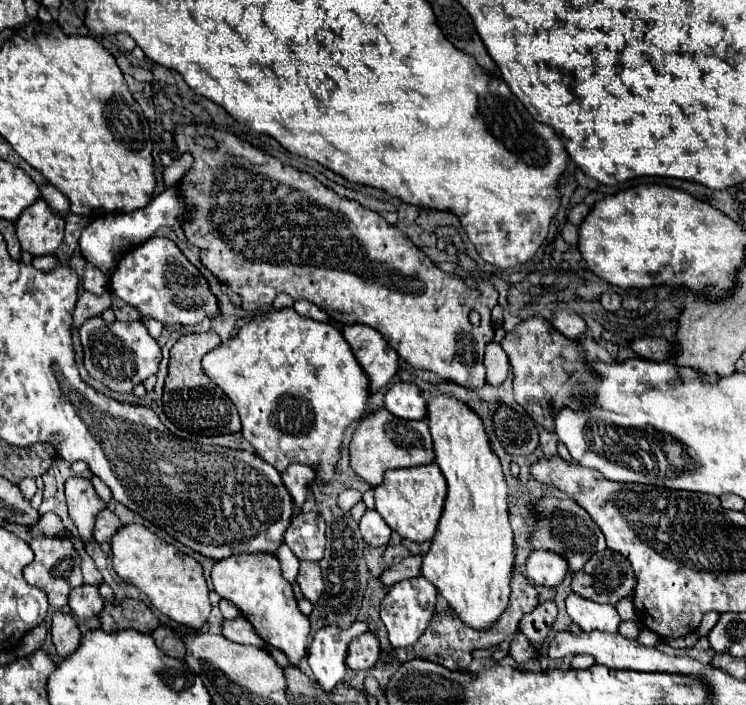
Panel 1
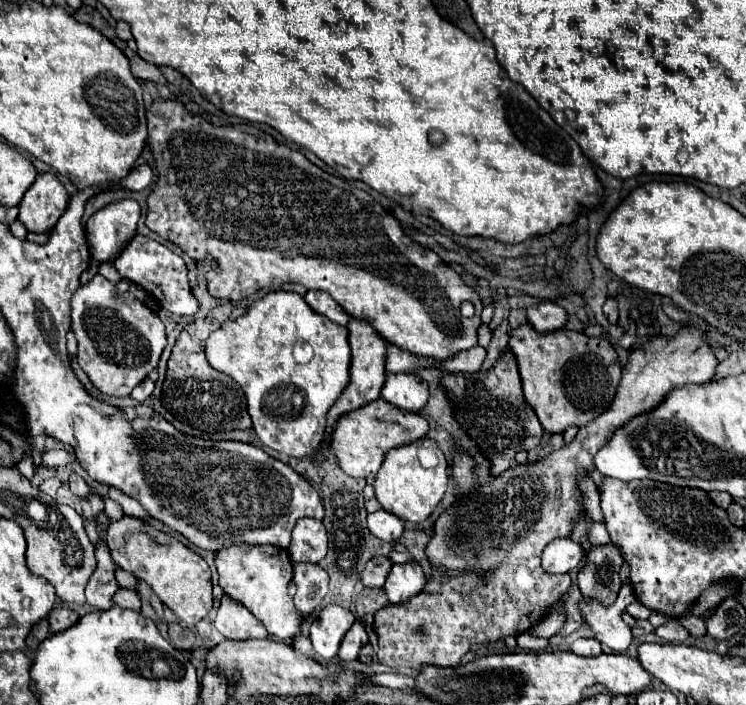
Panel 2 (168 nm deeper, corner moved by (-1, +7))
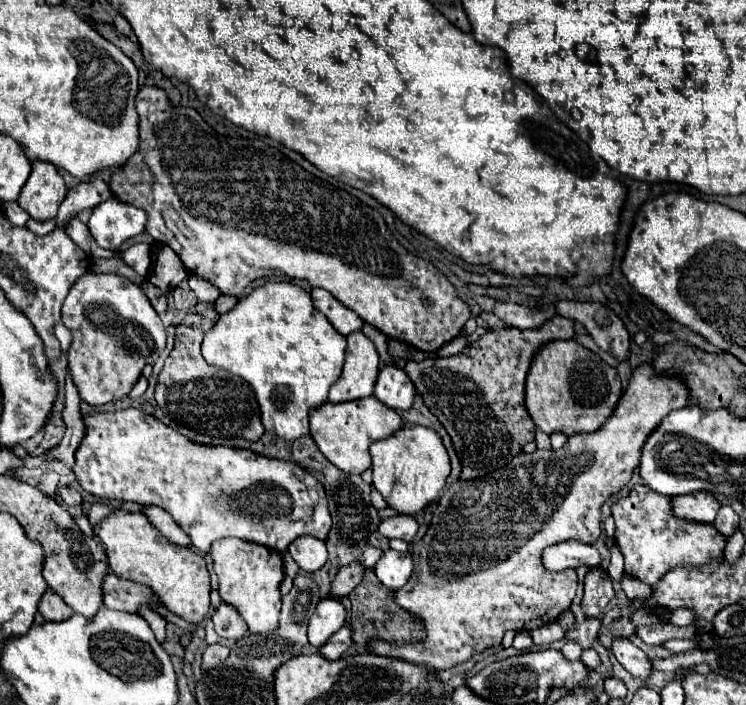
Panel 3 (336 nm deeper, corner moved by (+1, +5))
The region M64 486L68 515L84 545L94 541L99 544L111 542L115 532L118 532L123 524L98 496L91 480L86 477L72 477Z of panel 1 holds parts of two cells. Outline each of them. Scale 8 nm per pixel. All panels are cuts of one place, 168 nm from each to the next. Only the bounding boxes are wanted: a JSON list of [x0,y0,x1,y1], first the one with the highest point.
[[64,477,107,545],[94,508,122,544]]

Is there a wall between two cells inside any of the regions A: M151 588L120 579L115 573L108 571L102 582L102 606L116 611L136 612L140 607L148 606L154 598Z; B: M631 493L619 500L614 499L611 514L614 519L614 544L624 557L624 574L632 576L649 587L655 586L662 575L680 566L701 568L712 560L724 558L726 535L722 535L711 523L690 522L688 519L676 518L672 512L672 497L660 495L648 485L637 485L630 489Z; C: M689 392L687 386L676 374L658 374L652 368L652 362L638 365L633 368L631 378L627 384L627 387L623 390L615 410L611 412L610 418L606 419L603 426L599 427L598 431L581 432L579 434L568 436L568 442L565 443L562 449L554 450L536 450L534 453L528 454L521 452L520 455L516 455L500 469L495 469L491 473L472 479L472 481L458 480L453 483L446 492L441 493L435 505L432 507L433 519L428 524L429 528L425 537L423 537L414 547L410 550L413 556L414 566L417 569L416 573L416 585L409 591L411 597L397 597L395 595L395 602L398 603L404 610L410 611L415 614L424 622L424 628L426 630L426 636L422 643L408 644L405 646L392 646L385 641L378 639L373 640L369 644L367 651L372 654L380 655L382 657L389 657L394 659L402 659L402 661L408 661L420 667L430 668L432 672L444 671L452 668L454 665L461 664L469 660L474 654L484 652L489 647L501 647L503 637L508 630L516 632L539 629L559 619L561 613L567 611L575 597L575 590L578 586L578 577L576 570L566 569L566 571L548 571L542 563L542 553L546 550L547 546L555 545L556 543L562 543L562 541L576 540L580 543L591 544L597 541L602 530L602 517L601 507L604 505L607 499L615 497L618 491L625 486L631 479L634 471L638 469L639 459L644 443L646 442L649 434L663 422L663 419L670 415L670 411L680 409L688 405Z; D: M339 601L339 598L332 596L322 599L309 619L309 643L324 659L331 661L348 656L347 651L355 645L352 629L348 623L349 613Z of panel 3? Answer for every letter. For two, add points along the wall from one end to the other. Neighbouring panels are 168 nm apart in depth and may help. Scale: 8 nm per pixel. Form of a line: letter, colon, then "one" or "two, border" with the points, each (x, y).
A: one
B: one
C: one
D: two, border (347, 623), (337, 630), (318, 650)

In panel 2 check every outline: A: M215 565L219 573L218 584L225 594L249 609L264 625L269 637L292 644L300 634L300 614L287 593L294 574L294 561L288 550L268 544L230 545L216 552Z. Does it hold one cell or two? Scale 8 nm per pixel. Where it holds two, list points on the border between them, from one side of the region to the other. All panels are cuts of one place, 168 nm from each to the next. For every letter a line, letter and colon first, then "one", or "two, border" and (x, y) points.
A: one

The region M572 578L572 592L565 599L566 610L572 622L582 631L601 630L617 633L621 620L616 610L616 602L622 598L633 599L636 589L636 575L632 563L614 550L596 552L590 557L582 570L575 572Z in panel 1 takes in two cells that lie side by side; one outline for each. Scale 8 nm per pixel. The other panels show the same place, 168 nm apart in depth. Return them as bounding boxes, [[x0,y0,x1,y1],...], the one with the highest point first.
[[572,550,636,606],[565,591,623,633]]

